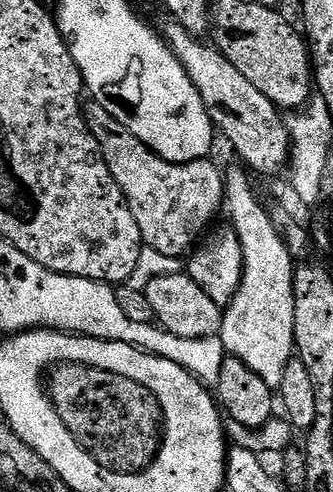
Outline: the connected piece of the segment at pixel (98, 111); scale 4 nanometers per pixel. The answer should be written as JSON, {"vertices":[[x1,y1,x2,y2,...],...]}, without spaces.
{"vertices":[[91,103,83,110,83,117,87,120,89,131,93,139,101,147,101,155,105,159,105,167,109,167,109,175,117,179,117,187,125,195,129,203,129,211,133,211,133,219,137,219,137,227,141,227,143,244,153,251,161,251,161,255,182,258,190,254,196,248,197,242,212,228,211,220,214,219,225,205,223,183,225,180,224,170,218,169,211,159,202,161,190,161,188,165,174,165,165,159,161,159,141,139,137,139,105,107]]}

